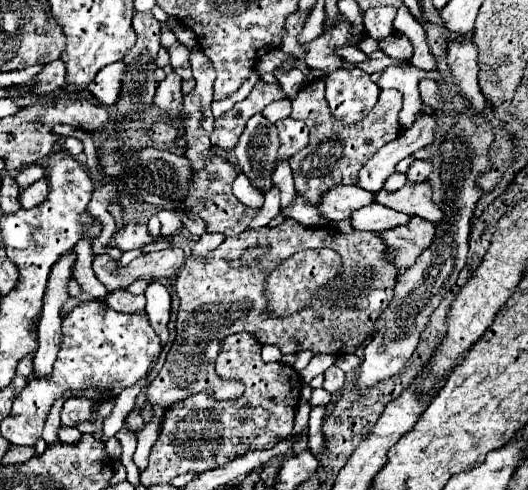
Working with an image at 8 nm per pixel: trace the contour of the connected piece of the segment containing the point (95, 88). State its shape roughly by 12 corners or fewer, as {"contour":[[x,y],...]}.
{"contour":[[124,62],[104,66],[88,90],[114,104],[126,74]]}

